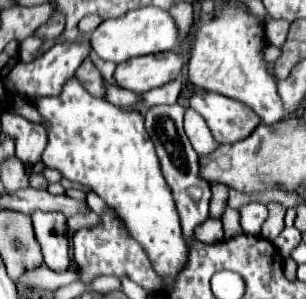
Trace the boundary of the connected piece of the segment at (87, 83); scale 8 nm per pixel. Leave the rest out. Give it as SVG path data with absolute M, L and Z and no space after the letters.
M86 59L86 61L80 65L80 69L76 71L76 77L82 81L82 85L84 85L94 97L104 97L104 95L106 95L106 91L104 91L104 77L102 77L102 73L98 71L98 67L96 67L90 59Z

